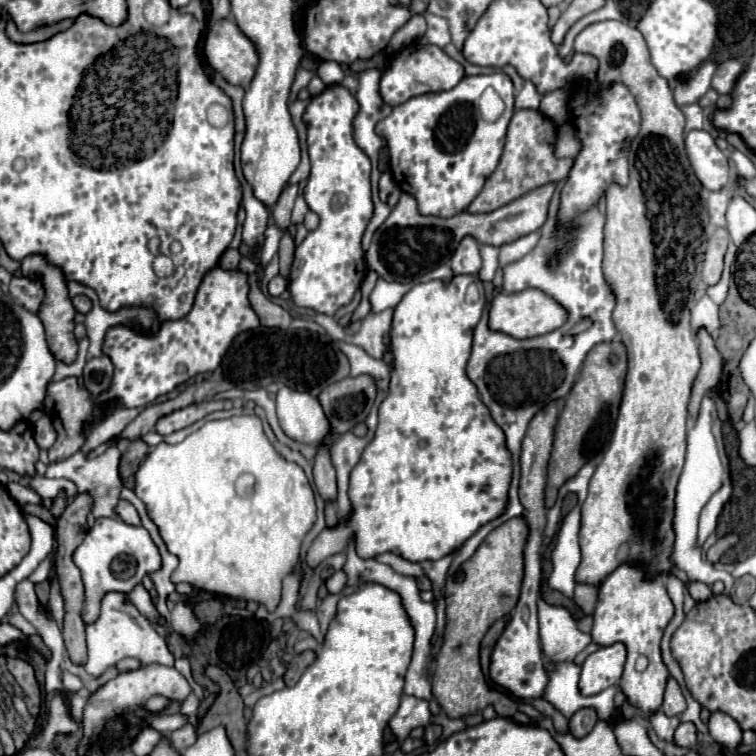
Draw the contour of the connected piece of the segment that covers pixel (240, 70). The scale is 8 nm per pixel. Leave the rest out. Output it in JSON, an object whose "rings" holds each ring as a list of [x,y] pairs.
{"rings":[[[232,19],[214,21],[204,39],[204,59],[230,85],[248,87],[258,65],[252,41]]]}

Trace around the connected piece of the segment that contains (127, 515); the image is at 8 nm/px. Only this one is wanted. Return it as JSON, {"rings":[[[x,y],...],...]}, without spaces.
{"rings":[[[120,501],[118,507],[116,507],[116,513],[120,515],[122,521],[126,521],[128,525],[140,525],[140,517],[138,517],[138,511],[134,505],[130,505],[128,501]]]}

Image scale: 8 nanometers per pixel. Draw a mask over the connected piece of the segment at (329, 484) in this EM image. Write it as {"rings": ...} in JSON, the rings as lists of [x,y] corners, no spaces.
{"rings":[[[322,447],[314,459],[314,483],[324,501],[336,501],[336,471],[332,467],[328,447]]]}

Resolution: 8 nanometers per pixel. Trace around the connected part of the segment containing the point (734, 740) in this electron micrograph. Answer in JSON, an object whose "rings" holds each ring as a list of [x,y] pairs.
{"rings":[[[720,711],[712,713],[708,729],[710,729],[712,739],[716,743],[724,745],[730,751],[736,751],[738,745],[742,743],[742,729],[740,729],[740,725],[726,713],[720,713]]]}

